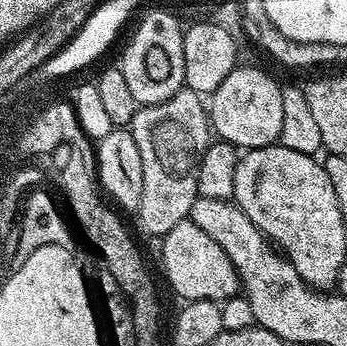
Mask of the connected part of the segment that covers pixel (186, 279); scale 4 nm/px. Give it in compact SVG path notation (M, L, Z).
M189 221L176 225L161 240L162 267L166 270L166 279L170 287L179 295L179 300L213 299L225 301L233 295L239 294L240 280L228 253L204 233L204 229L196 229L196 225Z

